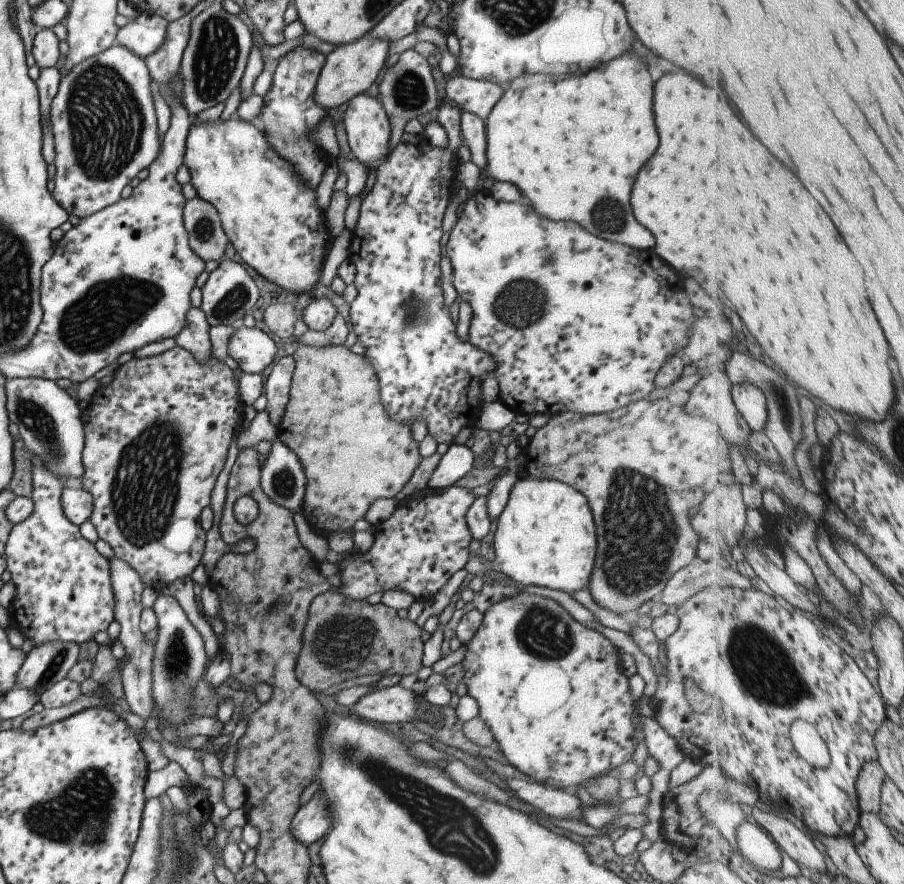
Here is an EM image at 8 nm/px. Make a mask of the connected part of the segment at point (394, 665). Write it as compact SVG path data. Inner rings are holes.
M332 588L317 596L310 605L302 632L302 650L297 666L294 666L296 678L304 688L309 688L312 692L324 688L328 688L328 692L336 692L336 688L344 688L344 684L360 684L360 680L368 680L368 676L374 674L398 675L401 678L416 674L422 666L425 645L421 632L416 622L400 618L397 610L385 604L371 605L365 600L350 600Z

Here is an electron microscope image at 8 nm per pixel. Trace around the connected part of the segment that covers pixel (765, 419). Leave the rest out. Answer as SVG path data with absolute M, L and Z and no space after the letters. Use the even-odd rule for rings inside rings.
M735 384L733 394L748 424L753 430L764 432L770 422L770 408L764 390L756 384Z

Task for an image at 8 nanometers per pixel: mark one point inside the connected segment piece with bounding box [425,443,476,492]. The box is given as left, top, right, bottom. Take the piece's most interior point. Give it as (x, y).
(457, 461)

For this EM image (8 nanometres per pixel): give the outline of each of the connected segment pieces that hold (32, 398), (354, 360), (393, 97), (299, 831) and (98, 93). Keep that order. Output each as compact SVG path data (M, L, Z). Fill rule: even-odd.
M40 377L7 380L6 396L8 418L10 423L18 425L28 454L40 458L61 481L83 478L82 453L86 426L81 416L83 409L79 406L80 400L72 398L53 380Z
M299 344L293 356L294 360L296 360L294 376L291 380L288 406L286 406L284 416L282 416L282 420L280 420L277 426L277 436L278 439L284 442L298 456L298 460L300 460L307 478L302 513L312 527L312 530L319 535L324 536L331 532L352 532L354 524L358 520L364 519L373 501L378 498L392 498L406 486L406 483L410 480L412 474L414 474L414 470L418 468L418 465L423 460L420 452L418 452L419 443L414 440L412 430L410 430L408 424L398 424L398 422L394 422L386 414L386 408L384 408L382 400L380 400L380 382L378 382L378 376L374 372L372 362L368 358L364 358L364 355L354 354L354 352L351 352L350 349L343 345L330 345L320 348L320 346Z
M414 49L402 52L398 62L384 72L378 86L378 92L380 92L378 99L384 106L391 124L390 152L396 148L405 132L404 126L412 118L420 118L423 114L430 115L431 111L437 110L442 104L440 98L443 96L443 92L436 85L436 80L433 78L434 74L434 70L428 65L427 58Z
M320 796L311 799L302 805L290 824L292 836L308 847L320 840L328 830L328 814L326 814L326 802Z
M115 43L104 52L76 64L61 76L58 92L50 104L50 132L55 146L54 200L81 219L100 212L122 199L122 190L140 170L148 168L159 154L161 142L152 102L152 77L144 59Z

